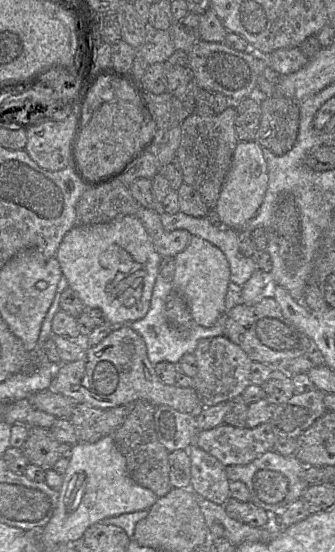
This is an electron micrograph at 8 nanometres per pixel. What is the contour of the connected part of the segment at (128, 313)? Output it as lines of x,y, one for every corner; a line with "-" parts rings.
129,215
117,217
107,223
74,226
65,234
56,253
68,287
77,294
87,309
100,309
106,321
115,328
140,320
147,314
161,258
140,220

